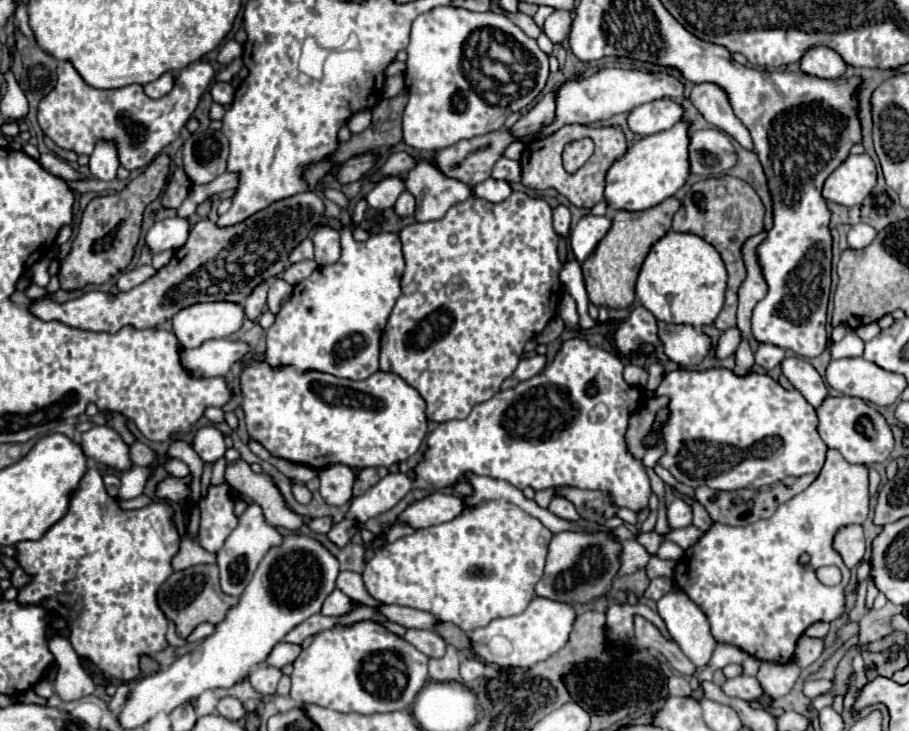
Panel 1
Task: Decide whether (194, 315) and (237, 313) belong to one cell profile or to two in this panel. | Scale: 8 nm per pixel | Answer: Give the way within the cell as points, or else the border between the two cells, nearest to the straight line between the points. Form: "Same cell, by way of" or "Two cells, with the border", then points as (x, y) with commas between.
Same cell, by way of (216, 317)

